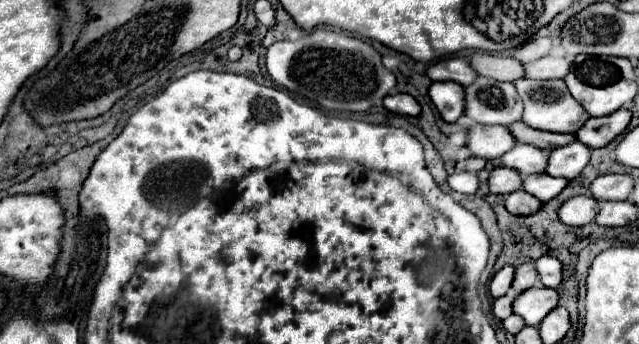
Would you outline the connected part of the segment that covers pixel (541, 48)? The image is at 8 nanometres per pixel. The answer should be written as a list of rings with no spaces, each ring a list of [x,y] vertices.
[[[535,36],[533,40],[529,40],[529,44],[517,48],[513,56],[515,56],[521,64],[527,64],[527,62],[535,62],[535,60],[547,56],[549,50],[551,50],[551,38]]]

